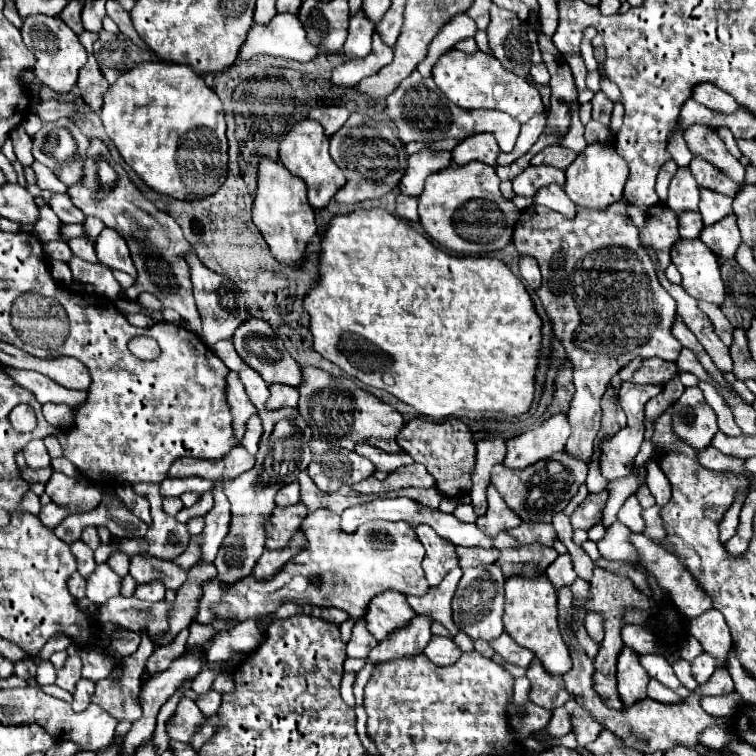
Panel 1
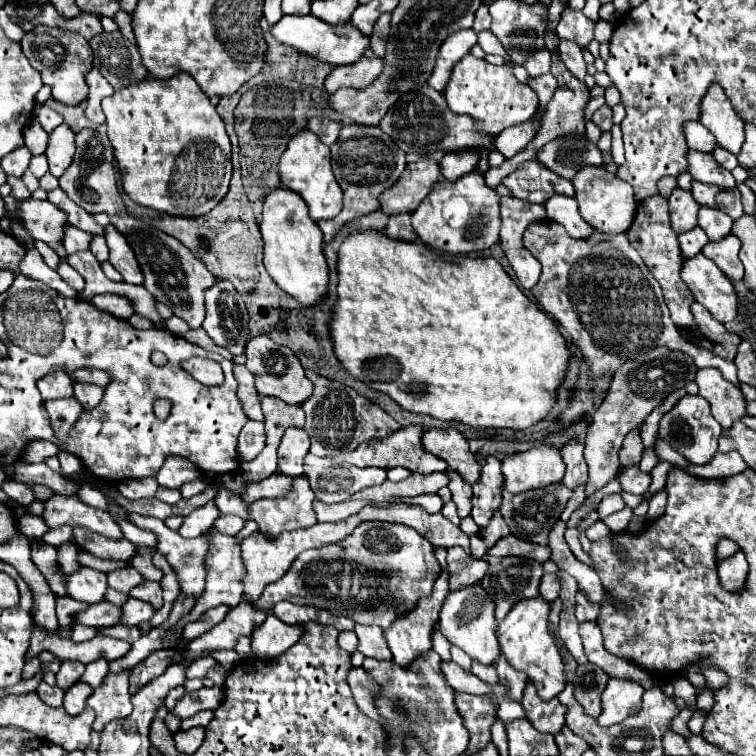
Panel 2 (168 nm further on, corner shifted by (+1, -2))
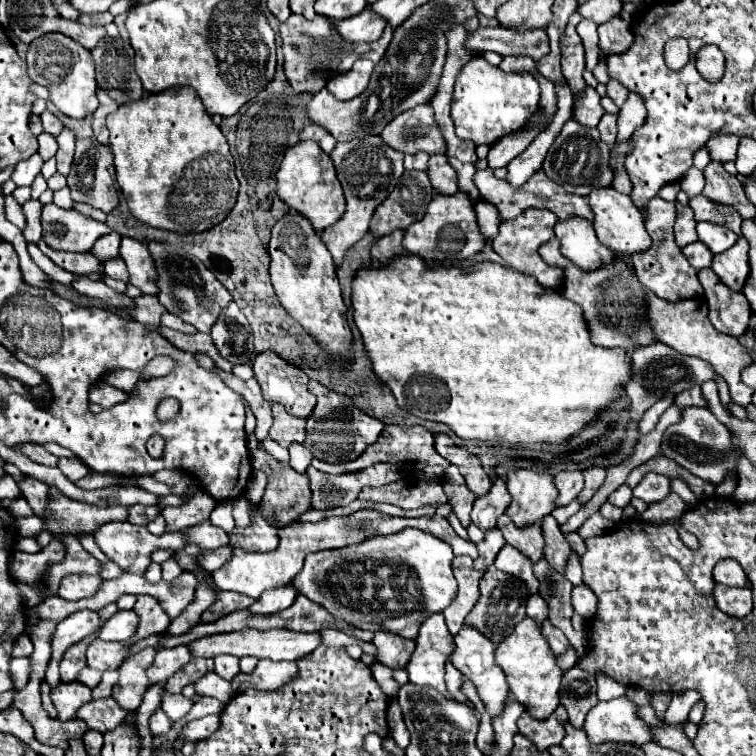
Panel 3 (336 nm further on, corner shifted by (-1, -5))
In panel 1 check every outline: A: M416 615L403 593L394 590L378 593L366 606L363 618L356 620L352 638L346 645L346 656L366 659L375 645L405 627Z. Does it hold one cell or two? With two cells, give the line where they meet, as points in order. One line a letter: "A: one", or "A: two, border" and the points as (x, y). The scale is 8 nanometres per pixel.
A: two, border (363, 618), (365, 627), (378, 642)

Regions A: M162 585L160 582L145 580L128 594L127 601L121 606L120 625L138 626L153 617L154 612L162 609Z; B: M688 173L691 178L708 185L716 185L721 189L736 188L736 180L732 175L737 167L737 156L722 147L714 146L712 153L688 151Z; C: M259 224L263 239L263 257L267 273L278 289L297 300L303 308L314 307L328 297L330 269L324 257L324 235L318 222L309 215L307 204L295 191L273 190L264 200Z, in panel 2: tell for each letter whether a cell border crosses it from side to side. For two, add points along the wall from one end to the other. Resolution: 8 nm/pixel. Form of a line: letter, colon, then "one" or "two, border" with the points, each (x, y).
A: two, border (128, 597), (132, 596), (147, 601), (154, 611)
B: two, border (712, 153), (712, 156), (730, 171)
C: one

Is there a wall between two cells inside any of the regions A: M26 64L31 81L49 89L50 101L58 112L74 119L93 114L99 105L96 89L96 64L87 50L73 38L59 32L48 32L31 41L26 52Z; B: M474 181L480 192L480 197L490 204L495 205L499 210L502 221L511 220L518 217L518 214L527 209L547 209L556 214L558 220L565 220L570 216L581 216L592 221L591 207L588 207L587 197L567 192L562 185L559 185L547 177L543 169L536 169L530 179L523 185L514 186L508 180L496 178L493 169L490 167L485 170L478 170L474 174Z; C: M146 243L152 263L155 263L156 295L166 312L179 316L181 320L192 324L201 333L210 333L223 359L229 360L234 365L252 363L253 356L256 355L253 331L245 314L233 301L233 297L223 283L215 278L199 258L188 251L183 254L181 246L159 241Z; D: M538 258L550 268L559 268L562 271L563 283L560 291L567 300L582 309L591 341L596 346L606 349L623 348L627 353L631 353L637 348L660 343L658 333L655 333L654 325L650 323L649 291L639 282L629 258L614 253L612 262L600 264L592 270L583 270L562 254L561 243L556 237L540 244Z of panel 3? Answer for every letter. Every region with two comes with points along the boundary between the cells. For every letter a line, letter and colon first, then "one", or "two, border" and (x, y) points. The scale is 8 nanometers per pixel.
A: one
B: one
C: two, border (232, 301), (219, 312), (210, 327), (210, 332)
D: one

